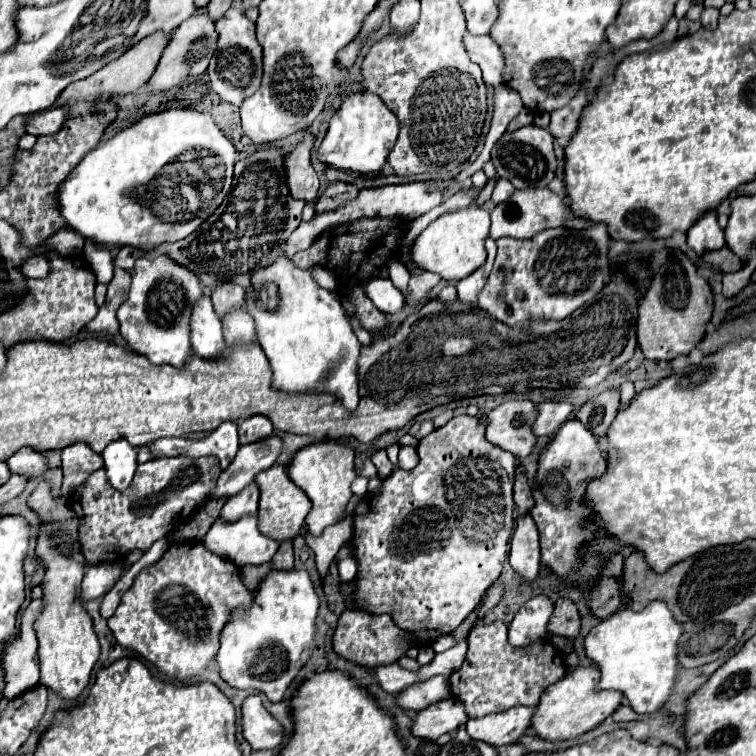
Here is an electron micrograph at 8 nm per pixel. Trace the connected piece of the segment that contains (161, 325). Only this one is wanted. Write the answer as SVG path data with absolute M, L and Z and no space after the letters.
M164 254L154 260L138 258L132 270L132 284L126 292L126 300L116 312L122 338L136 354L146 356L152 364L170 364L174 368L182 368L192 350L190 316L192 306L200 296L200 278L182 264L176 264L170 256Z

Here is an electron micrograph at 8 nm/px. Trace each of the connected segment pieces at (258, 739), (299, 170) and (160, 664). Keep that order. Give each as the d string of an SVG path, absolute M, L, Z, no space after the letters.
M248 696L242 704L244 738L254 750L278 748L284 740L284 726L264 708L260 696Z
M304 130L304 140L288 154L288 160L284 162L288 168L288 188L292 196L314 202L318 196L318 174L310 164L310 150L314 144L314 136Z
M200 542L172 544L164 556L150 568L142 570L132 588L122 596L120 606L108 618L108 628L122 648L148 660L158 672L176 678L178 682L190 684L194 678L216 660L220 648L220 632L230 622L234 610L252 606L252 594L246 590L240 578L240 568L226 558L208 552Z

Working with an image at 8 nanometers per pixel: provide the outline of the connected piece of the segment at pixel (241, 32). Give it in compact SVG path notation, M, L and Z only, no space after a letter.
M230 8L220 20L218 20L218 42L216 52L208 66L208 76L212 90L222 96L226 102L240 106L244 98L252 96L260 88L262 80L262 48L254 34L254 22L250 22L242 10Z

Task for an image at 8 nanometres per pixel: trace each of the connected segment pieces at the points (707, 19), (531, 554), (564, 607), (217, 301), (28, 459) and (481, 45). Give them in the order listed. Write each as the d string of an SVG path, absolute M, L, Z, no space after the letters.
M704 8L702 16L700 16L702 28L716 28L718 24L718 10L716 8Z
M530 516L518 518L508 560L514 572L522 578L522 582L532 584L536 580L540 570L540 546L538 546L538 530Z
M570 598L556 600L556 608L550 620L550 634L576 638L580 634L580 612Z
M234 282L220 284L212 292L212 304L214 304L216 314L220 318L224 318L230 310L244 308L244 304L246 304L246 290L242 286L238 286L238 284L234 284Z
M32 448L18 450L10 460L6 460L12 474L22 474L28 478L44 476L48 472L46 458L42 454L36 454Z
M466 34L464 44L470 58L482 68L482 78L486 86L498 88L504 84L504 56L490 36Z

